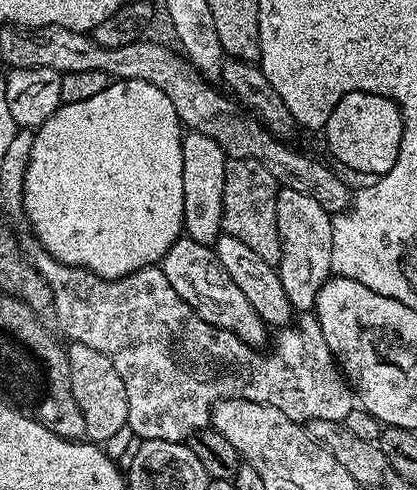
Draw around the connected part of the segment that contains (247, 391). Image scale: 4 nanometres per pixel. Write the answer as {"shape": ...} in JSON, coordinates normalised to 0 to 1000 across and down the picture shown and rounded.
{"shape":[[[55,476],[48,500],[96,563],[115,571],[129,606],[125,639],[139,647],[139,665],[161,682],[161,692],[211,702],[211,710],[230,710],[230,718],[249,718],[249,727],[278,743],[278,759],[288,759],[288,776],[297,776],[307,800],[302,865],[309,884],[333,886],[333,896],[446,902],[504,869],[504,843],[516,824],[540,812],[633,820],[640,829],[671,833],[671,841],[700,859],[727,865],[760,853],[827,863],[835,841],[854,835],[854,806],[811,753],[787,710],[787,694],[777,694],[777,678],[767,678],[767,661],[751,639],[717,639],[710,661],[674,667],[659,680],[667,684],[652,690],[657,714],[612,712],[556,678],[520,673],[492,657],[448,616],[422,604],[422,588],[403,580],[403,563],[393,563],[376,541],[348,543],[295,567],[245,567],[204,543],[165,543],[134,531],[79,476]]]}

